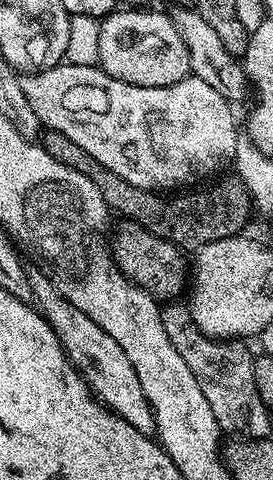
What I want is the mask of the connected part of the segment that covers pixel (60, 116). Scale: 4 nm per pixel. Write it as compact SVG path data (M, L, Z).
M63 62L57 64L54 68L45 68L42 72L26 74L21 77L22 86L24 88L24 98L28 98L28 106L32 106L32 110L36 114L36 118L49 131L64 134L64 138L68 138L72 142L76 142L76 146L80 146L80 150L88 150L88 154L92 154L92 158L96 162L100 162L112 174L116 174L124 182L132 182L132 186L140 186L151 190L182 190L187 186L194 186L197 180L202 180L205 176L210 176L213 172L218 172L222 167L229 165L233 161L236 154L236 146L240 139L240 124L234 121L235 110L229 100L223 98L219 92L212 90L212 86L208 86L208 82L204 82L194 75L184 77L180 82L176 82L167 88L149 88L148 86L132 86L128 82L120 82L116 78L112 78L101 67L90 64L70 64L71 62Z

